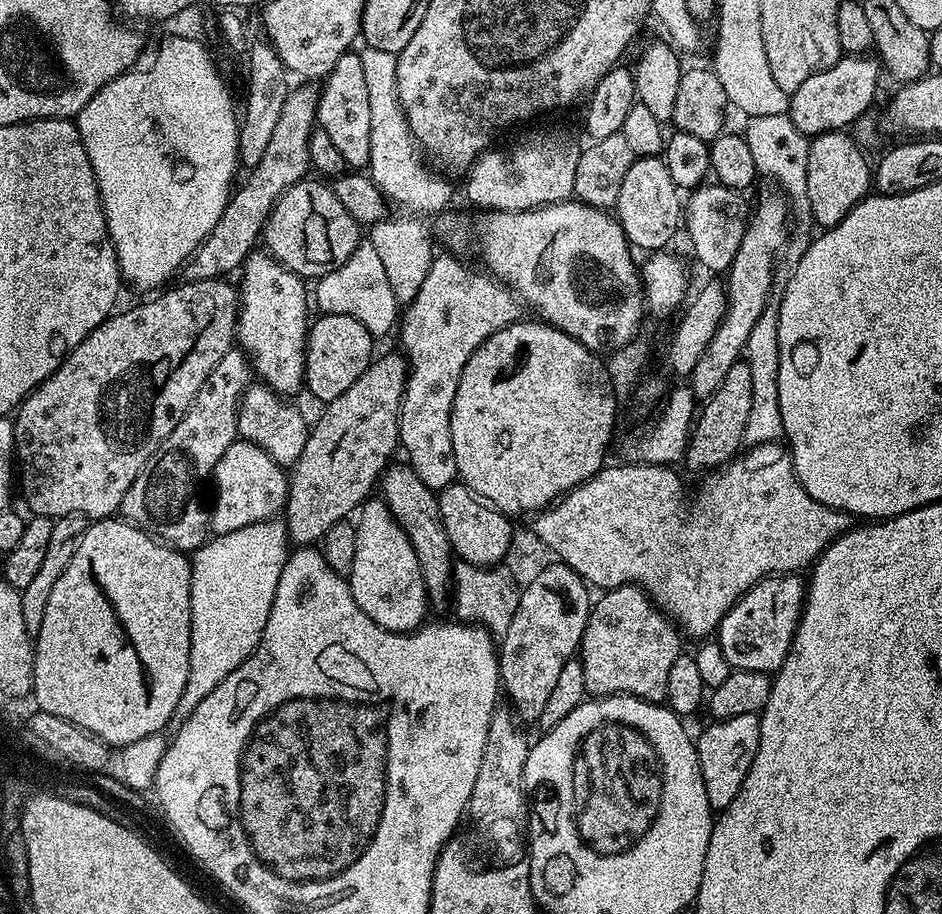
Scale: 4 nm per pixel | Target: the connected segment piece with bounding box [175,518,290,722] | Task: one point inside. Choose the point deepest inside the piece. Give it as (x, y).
(234, 575)

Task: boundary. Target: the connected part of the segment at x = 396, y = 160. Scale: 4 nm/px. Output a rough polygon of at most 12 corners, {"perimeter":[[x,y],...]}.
{"perimeter":[[359,54],[371,176],[393,205],[439,213],[452,188],[396,97],[396,56]]}

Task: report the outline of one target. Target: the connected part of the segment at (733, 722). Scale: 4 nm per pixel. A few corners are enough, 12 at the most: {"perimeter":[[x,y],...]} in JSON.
{"perimeter":[[738,714],[695,737],[713,810],[738,798],[758,754],[760,717]]}

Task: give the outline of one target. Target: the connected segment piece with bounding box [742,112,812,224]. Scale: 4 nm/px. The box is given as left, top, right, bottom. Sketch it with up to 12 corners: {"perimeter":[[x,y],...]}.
{"perimeter":[[787,112],[747,117],[754,166],[809,223],[809,137]]}

